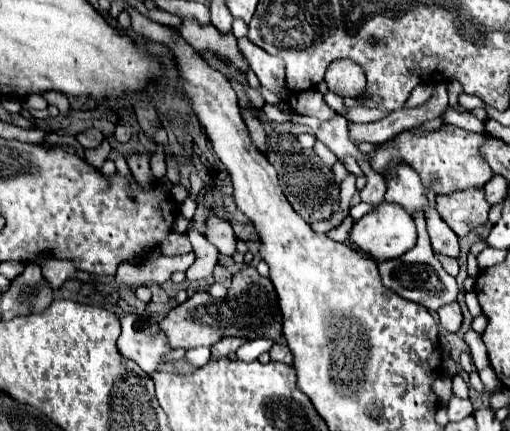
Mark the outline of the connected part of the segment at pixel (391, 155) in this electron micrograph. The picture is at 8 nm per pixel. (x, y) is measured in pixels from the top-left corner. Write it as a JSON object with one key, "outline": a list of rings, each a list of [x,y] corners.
{"outline":[[[443,123],[439,129],[423,133],[423,135],[405,131],[397,137],[385,141],[379,149],[369,153],[369,163],[371,163],[373,171],[383,175],[383,179],[387,179],[387,173],[393,167],[409,165],[411,169],[417,171],[425,189],[429,189],[437,195],[445,195],[445,193],[453,193],[453,191],[459,191],[465,187],[483,187],[491,179],[493,171],[485,163],[485,159],[481,159],[481,155],[479,155],[479,145],[483,143],[483,139],[485,139],[485,135],[469,133],[465,129]]]}

